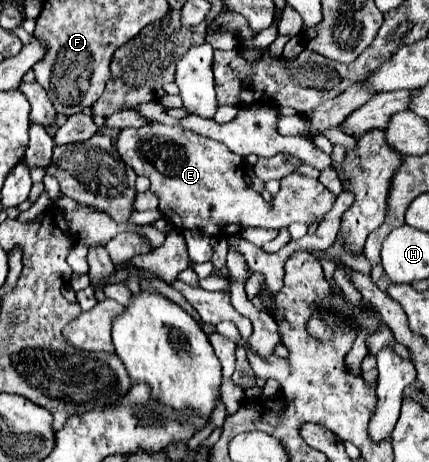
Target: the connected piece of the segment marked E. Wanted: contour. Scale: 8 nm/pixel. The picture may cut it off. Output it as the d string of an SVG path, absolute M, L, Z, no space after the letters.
M150 122L142 128L124 128L116 148L138 176L148 176L150 190L160 200L158 210L178 230L198 228L216 238L220 232L232 236L246 226L278 230L288 228L292 222L316 224L324 220L336 202L336 196L320 180L292 174L280 180L282 188L274 196L274 210L270 210L269 203L246 186L240 156L230 152L226 144L182 130L180 126Z

